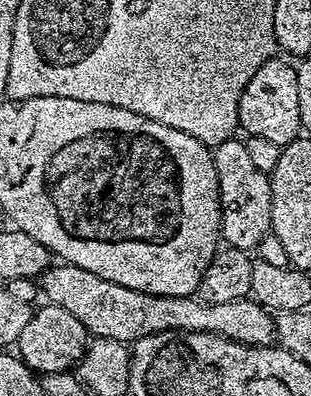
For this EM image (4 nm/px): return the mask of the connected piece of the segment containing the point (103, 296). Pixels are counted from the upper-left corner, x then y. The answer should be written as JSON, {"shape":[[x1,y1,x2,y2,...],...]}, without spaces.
{"shape":[[58,263,40,275,38,287,44,299,52,305,64,307,74,315,91,336,112,338,130,343,146,334,162,330,182,330,192,333,212,333,243,345,268,347,275,340,275,320,268,311,249,298,230,303,207,305,197,298,154,296,122,287,112,280,104,280,77,265]]}

